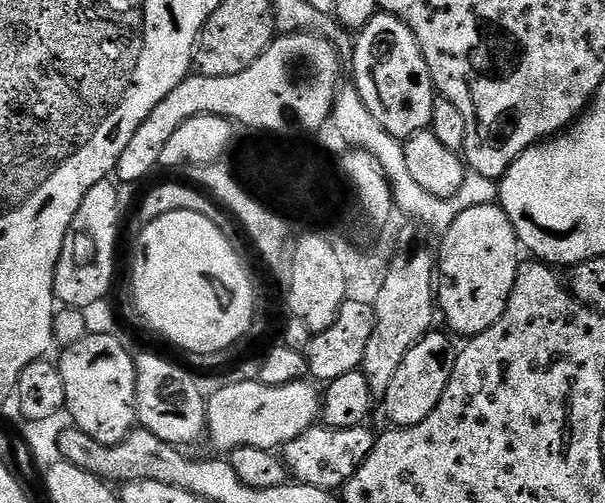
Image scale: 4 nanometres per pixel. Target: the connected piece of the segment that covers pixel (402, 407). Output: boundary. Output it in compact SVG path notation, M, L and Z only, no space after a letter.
M445 331L442 332L427 332L424 338L416 342L416 346L408 350L408 354L404 354L404 362L400 362L392 378L392 386L388 386L384 397L386 416L391 420L389 423L393 427L415 428L417 424L424 422L424 418L428 418L428 414L432 414L432 410L436 410L448 386L452 363L451 337Z

